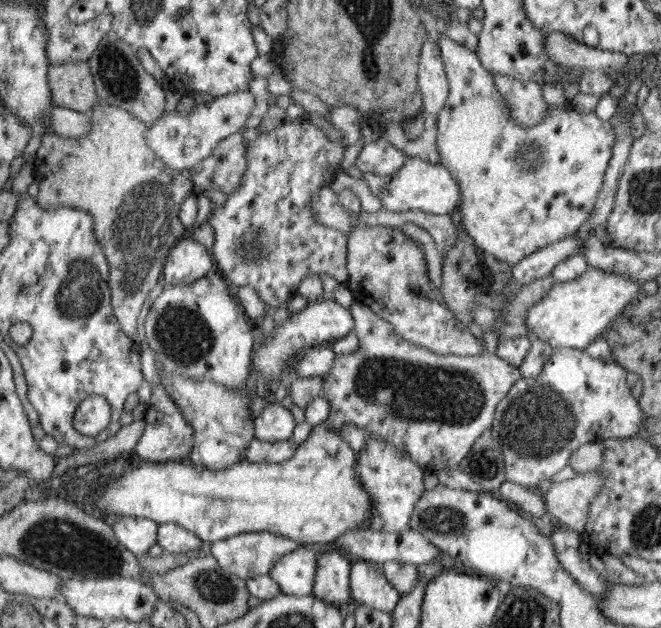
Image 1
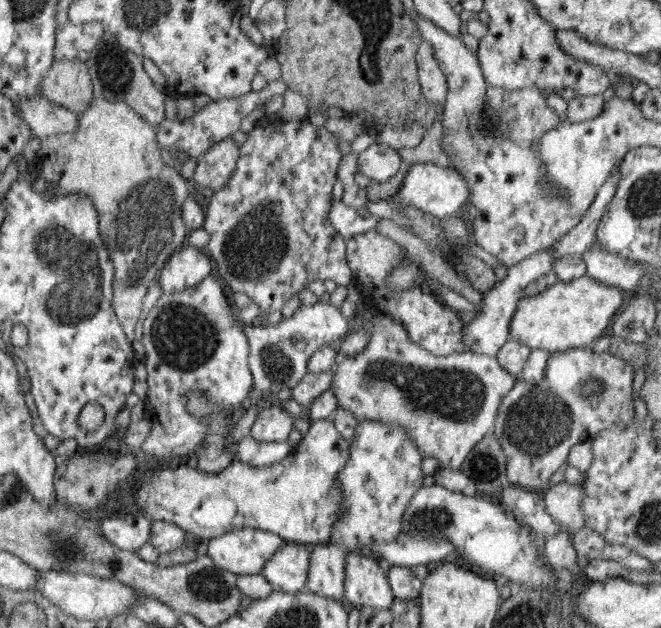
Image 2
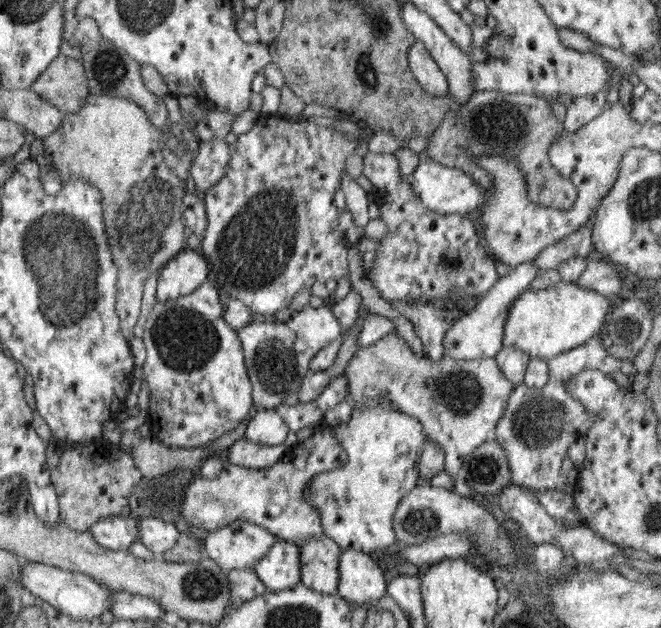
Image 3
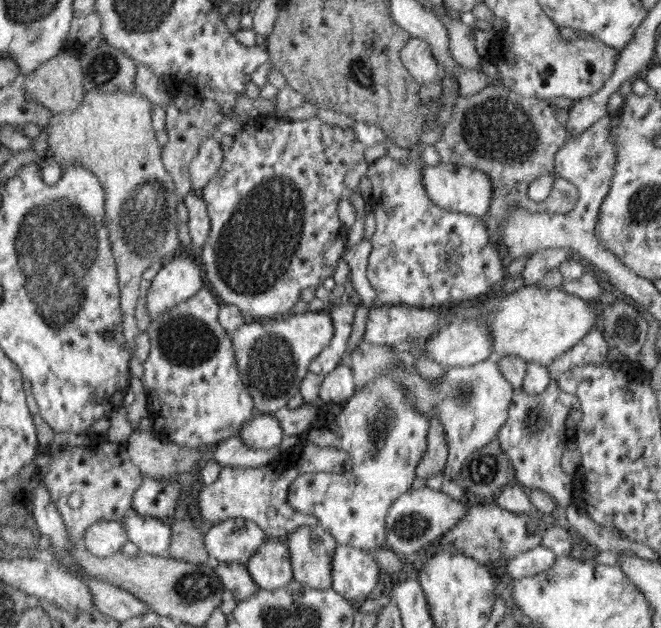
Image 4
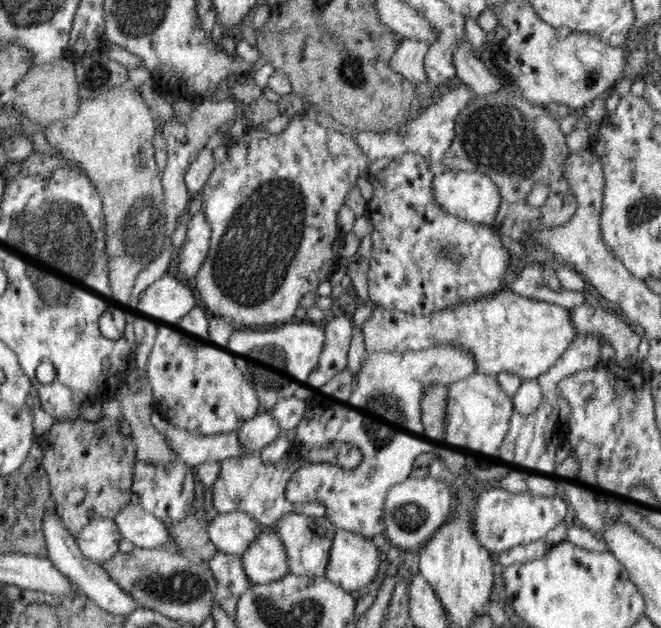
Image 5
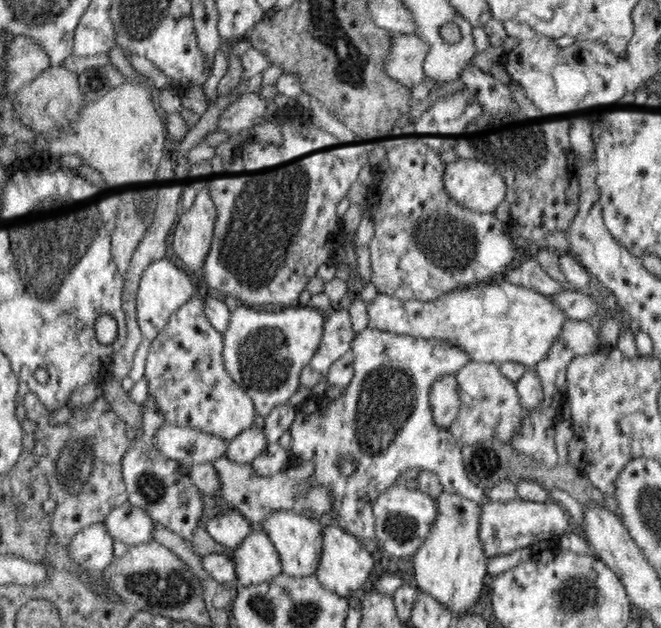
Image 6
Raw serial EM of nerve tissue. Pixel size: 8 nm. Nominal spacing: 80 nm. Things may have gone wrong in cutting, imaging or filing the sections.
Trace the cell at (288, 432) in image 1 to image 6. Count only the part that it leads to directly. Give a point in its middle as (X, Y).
(245, 449)

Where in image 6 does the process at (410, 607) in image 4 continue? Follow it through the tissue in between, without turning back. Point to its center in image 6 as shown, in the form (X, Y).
(430, 617)

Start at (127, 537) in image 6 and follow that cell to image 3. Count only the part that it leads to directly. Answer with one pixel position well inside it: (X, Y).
(159, 537)

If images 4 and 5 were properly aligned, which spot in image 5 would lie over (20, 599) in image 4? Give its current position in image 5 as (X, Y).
(21, 596)

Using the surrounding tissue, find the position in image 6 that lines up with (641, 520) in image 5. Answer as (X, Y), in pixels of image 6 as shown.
(637, 529)

